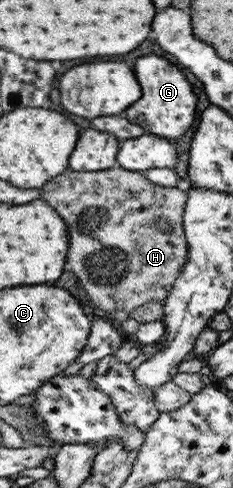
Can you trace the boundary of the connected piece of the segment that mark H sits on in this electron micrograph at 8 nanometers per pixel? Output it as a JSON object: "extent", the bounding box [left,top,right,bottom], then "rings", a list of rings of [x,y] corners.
{"extent":[43,166,189,316],"rings":[[[116,166],[101,171],[70,168],[61,177],[47,183],[43,197],[67,220],[72,235],[69,263],[98,310],[109,316],[117,310],[131,312],[145,303],[167,301],[179,269],[187,259],[188,243],[181,231],[181,215],[189,195],[175,187],[151,183],[142,172]]]}

